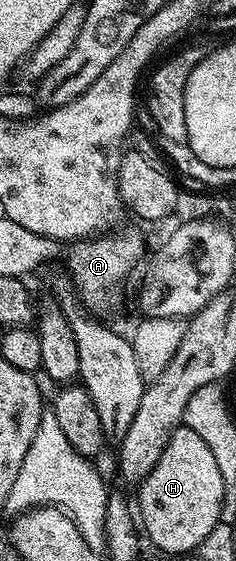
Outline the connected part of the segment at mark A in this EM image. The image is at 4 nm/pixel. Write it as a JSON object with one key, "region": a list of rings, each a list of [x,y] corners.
{"region":[[[118,229],[116,232],[106,232],[88,240],[78,240],[68,247],[64,255],[65,262],[69,265],[67,271],[77,296],[86,310],[94,316],[109,314],[121,302],[121,290],[117,285],[133,270],[133,262],[141,258],[145,250],[145,242],[133,230]]]}

